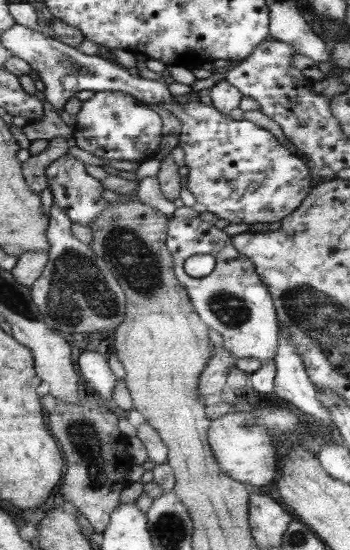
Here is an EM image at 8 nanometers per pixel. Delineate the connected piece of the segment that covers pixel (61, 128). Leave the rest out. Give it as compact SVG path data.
M36 91L36 97L43 103L44 118L38 124L27 123L22 127L24 134L32 142L36 139L56 140L58 136L75 135L75 127L68 126L52 104L48 103L43 91Z

